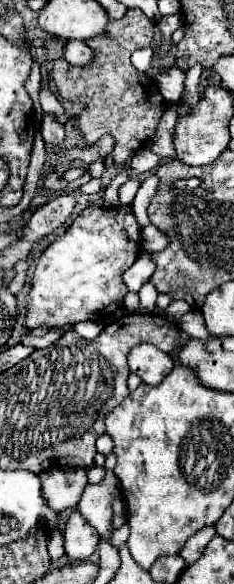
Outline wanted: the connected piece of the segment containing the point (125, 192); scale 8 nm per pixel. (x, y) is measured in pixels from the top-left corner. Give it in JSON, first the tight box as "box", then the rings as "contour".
{"box":[118,177,144,205],"contour":[[[130,177],[124,185],[120,185],[120,189],[118,189],[118,197],[120,197],[120,203],[122,203],[122,205],[132,203],[132,199],[134,199],[136,191],[140,189],[142,181],[144,181],[142,177]]]}

